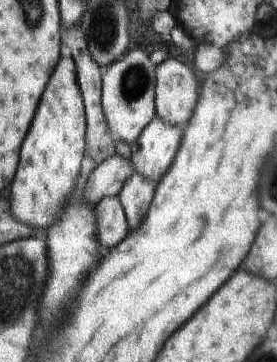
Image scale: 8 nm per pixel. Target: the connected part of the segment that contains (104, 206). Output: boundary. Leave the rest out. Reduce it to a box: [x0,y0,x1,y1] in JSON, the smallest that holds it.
[95,195,130,249]

